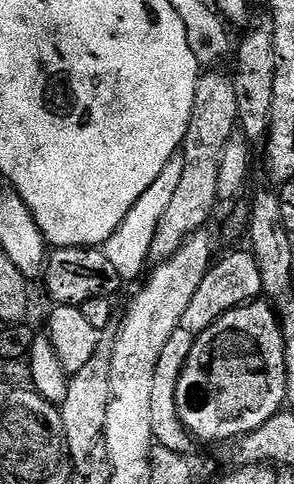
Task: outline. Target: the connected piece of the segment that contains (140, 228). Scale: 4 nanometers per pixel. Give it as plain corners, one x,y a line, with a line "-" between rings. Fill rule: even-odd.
180,154
173,156
168,162
168,166
164,166
160,178
156,178
156,182
152,186
148,186
148,190
144,190
144,194
140,194
136,206
132,206
132,210
128,210
122,225
114,231
112,238
106,240
104,251
108,262
112,262
112,266
116,266
116,274
120,274
123,282
136,279
145,270
146,264
148,265
156,228
160,226
160,220
164,218
164,210
168,210
168,206
171,205
183,174
184,158

